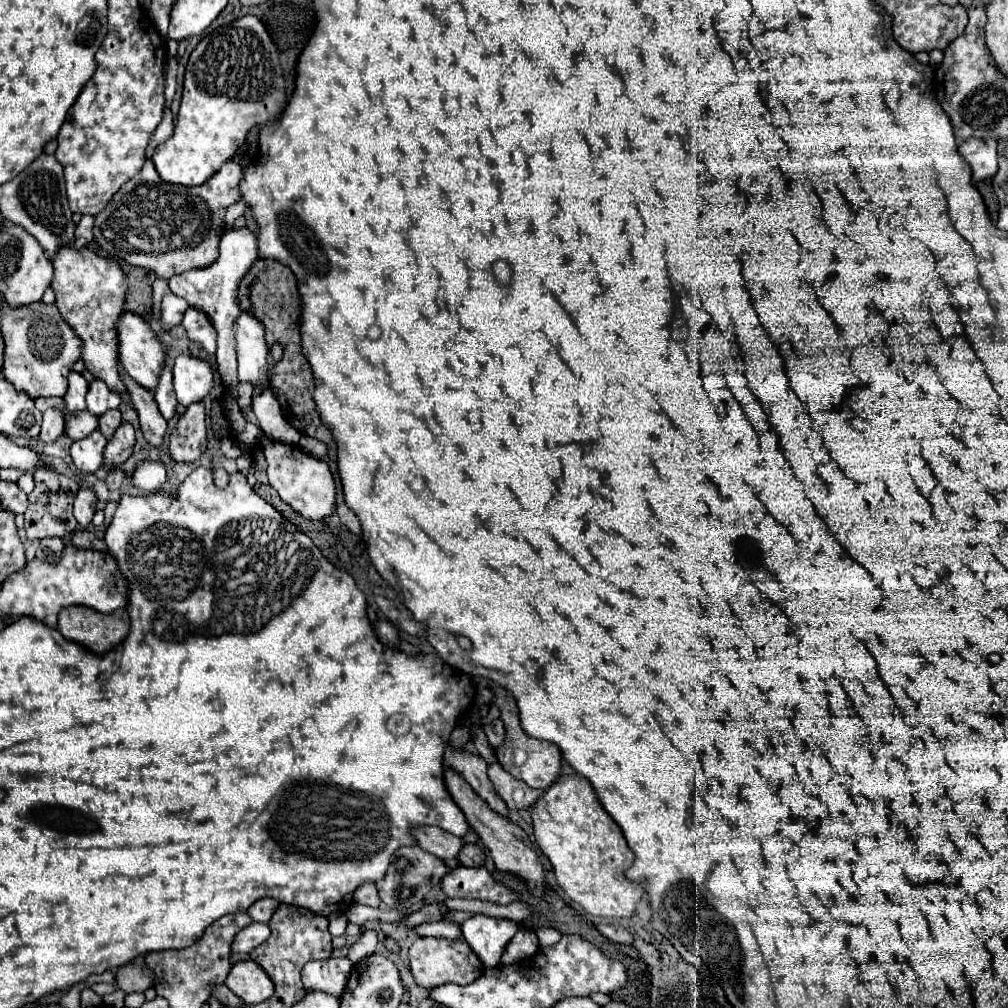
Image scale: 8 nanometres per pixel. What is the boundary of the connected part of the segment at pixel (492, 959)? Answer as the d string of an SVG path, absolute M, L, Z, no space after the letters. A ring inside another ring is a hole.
M475 914L461 924L461 932L483 966L493 968L499 964L507 942L515 936L517 924L513 920Z

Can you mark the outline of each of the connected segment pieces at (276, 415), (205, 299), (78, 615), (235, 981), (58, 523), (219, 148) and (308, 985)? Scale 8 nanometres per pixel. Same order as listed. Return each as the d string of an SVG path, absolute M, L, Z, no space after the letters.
M271 388L261 390L259 394L255 394L251 398L251 410L255 412L261 432L263 436L275 440L275 442L283 442L283 444L297 444L301 434L289 424L285 422L279 402L273 394Z
M239 228L239 230L227 230L219 244L219 256L211 266L187 270L183 274L177 274L169 280L171 292L185 298L191 308L197 308L205 312L215 326L219 338L217 338L217 372L225 384L227 390L235 390L239 384L237 378L237 358L235 358L235 318L239 316L241 308L237 302L237 288L247 270L253 266L253 262L259 258L257 254L257 238L251 230Z
M67 606L59 612L57 628L61 628L65 638L101 654L125 640L129 632L129 614L123 608L111 614L99 614L87 606Z
M253 960L237 962L227 980L227 988L233 990L245 1004L261 1004L271 998L273 982Z
M35 470L35 488L29 494L29 506L25 512L25 532L29 540L43 538L67 538L75 532L77 522L73 516L73 498L77 494L79 484L55 470Z
M243 16L207 34L191 52L175 130L155 148L151 160L163 180L199 186L233 158L253 126L277 118L285 104L287 94L275 44L255 16Z
M327 958L317 962L307 962L301 970L301 980L307 992L319 990L339 998L347 986L351 968L353 962L349 958Z

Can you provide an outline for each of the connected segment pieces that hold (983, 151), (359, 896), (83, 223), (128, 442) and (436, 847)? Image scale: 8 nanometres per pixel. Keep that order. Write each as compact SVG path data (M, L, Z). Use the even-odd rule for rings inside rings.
M971 138L959 146L961 156L973 168L973 182L991 178L997 172L997 142Z
M367 882L367 884L363 884L361 888L357 888L357 892L355 892L355 902L357 902L357 904L371 906L371 908L377 908L377 906L381 904L381 900L379 900L379 896L377 896L375 884L373 884L373 882Z
M83 216L75 228L75 248L83 248L93 240L93 216Z
M123 422L115 434L111 436L111 440L107 442L105 446L105 452L103 452L103 464L107 468L111 466L121 466L133 452L133 446L135 446L135 430L129 422Z
M419 826L413 830L413 836L423 850L435 854L441 860L457 858L459 850L465 846L463 838L457 838L435 826Z

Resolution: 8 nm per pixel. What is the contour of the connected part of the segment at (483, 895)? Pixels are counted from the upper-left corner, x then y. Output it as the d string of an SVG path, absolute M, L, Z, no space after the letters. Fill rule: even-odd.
M457 866L443 876L441 890L447 898L479 898L495 904L517 900L517 894L495 882L485 868Z

